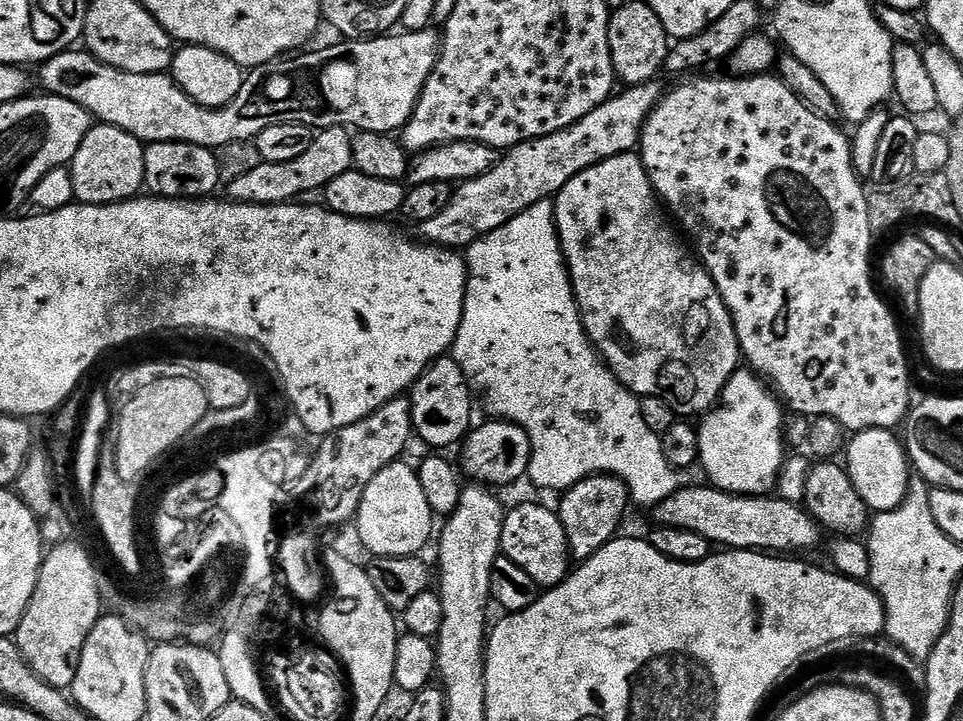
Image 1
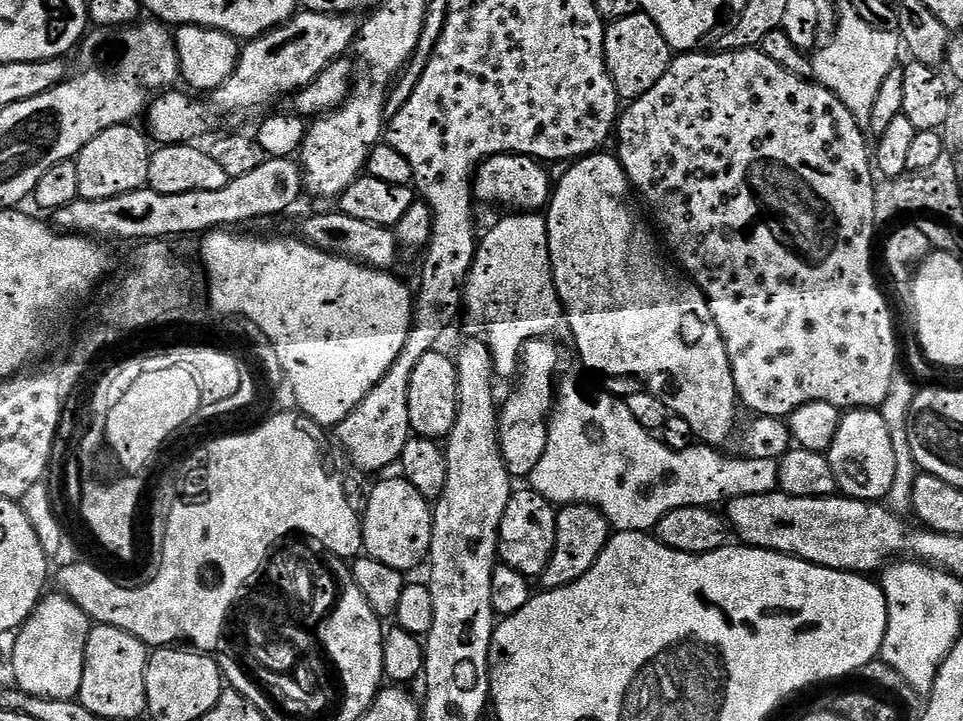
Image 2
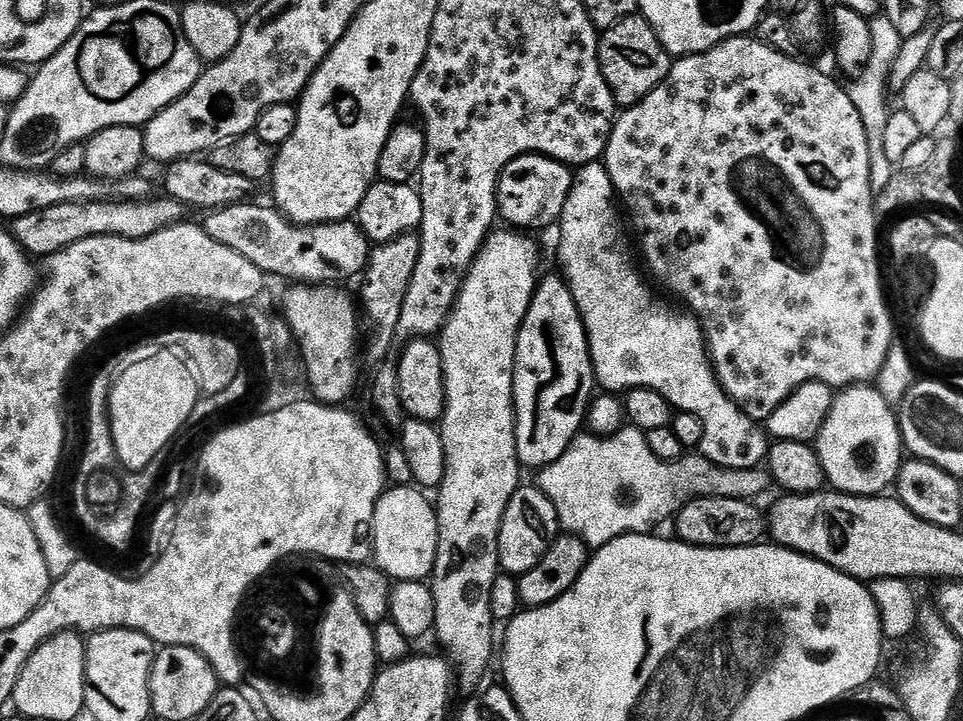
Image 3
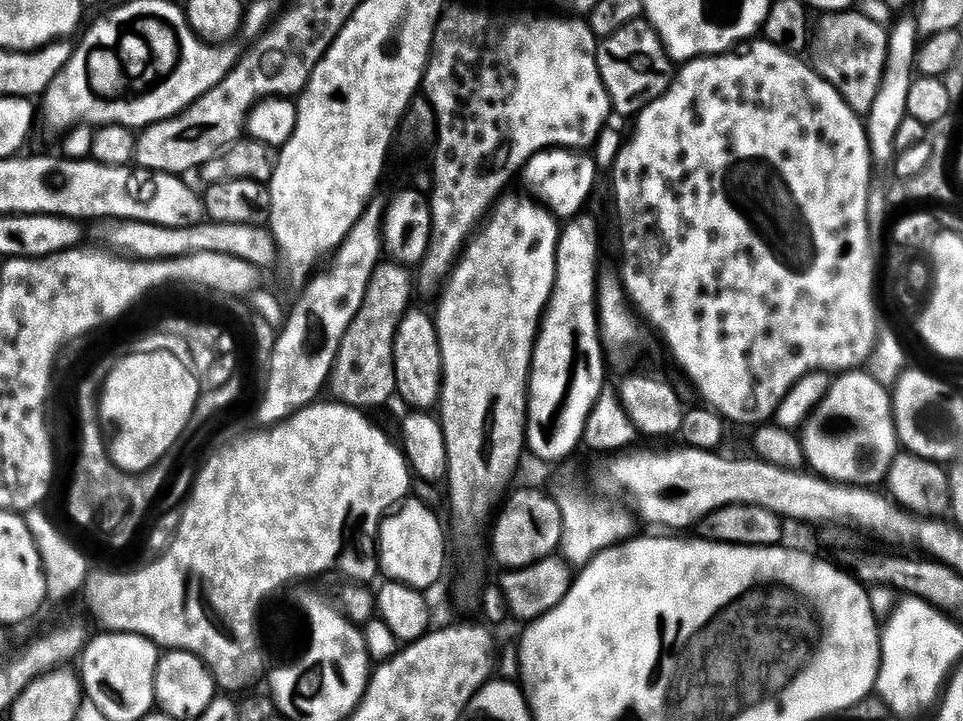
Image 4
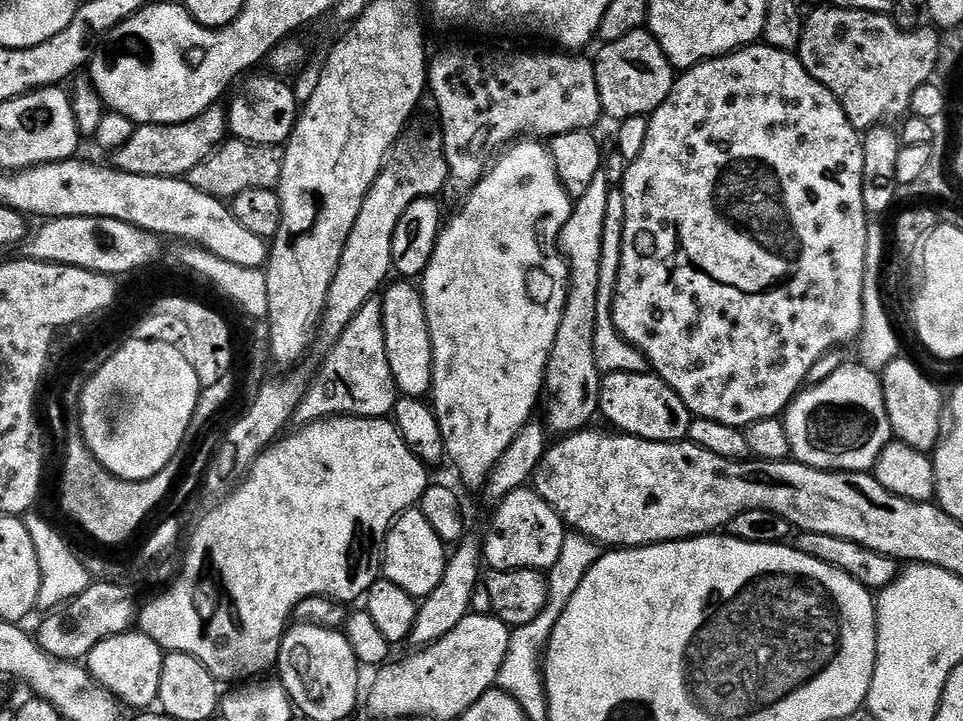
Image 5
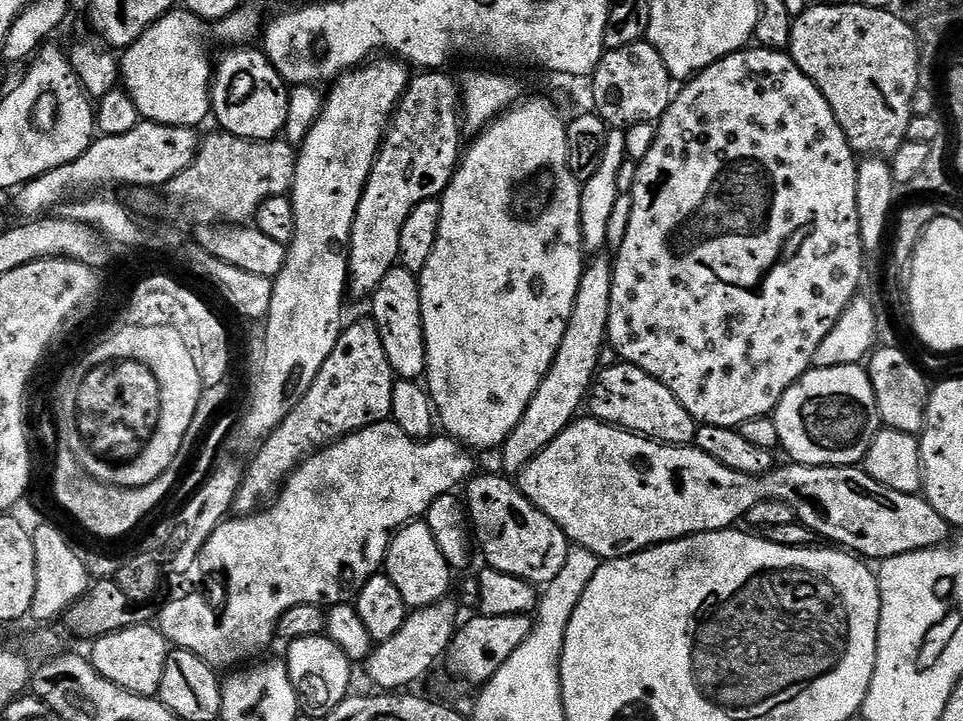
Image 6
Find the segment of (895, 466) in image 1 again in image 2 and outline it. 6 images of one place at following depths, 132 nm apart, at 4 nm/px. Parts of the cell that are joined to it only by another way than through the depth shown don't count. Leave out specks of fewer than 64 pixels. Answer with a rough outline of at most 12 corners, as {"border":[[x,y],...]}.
{"border":[[845,411],[826,455],[837,489],[883,501],[894,447],[879,411]]}

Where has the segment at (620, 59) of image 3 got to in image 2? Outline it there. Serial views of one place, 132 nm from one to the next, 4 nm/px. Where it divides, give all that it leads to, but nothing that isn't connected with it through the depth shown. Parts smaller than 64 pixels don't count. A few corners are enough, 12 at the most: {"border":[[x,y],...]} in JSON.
{"border":[[643,10],[613,20],[604,60],[621,101],[666,74],[674,49]]}

